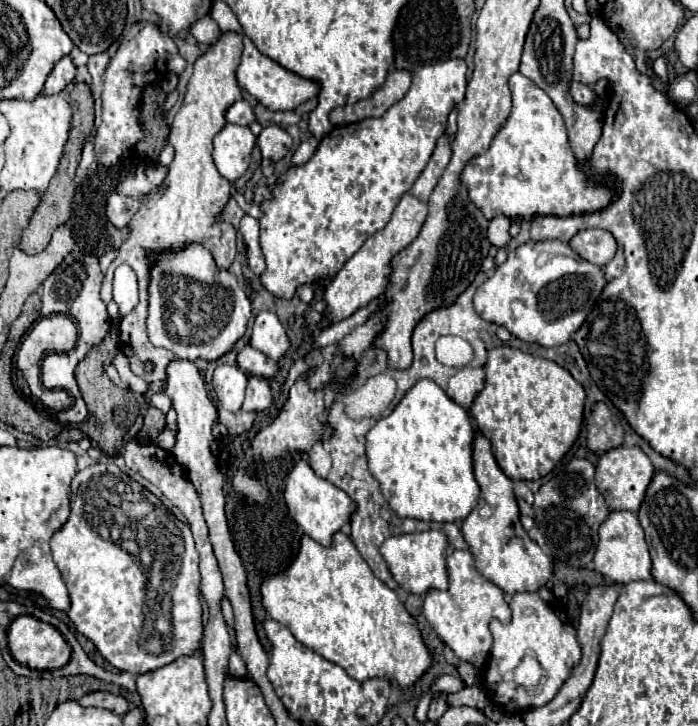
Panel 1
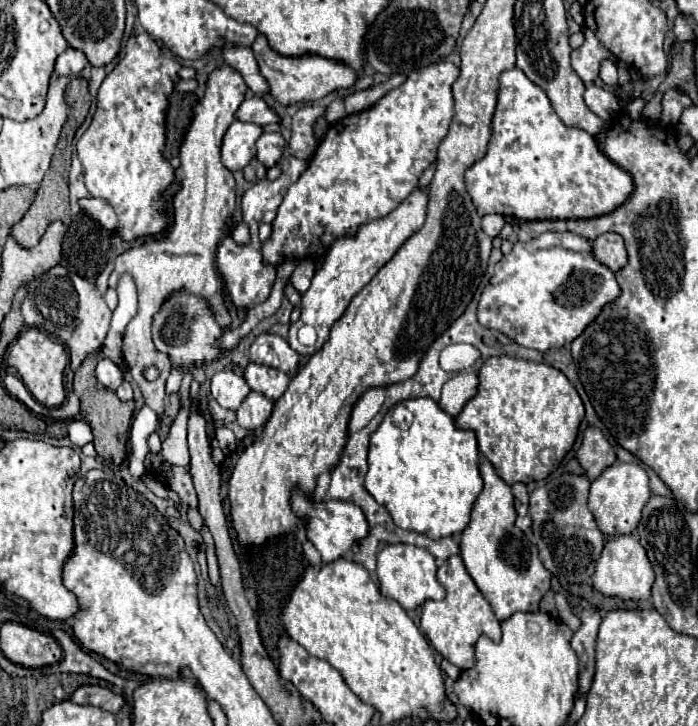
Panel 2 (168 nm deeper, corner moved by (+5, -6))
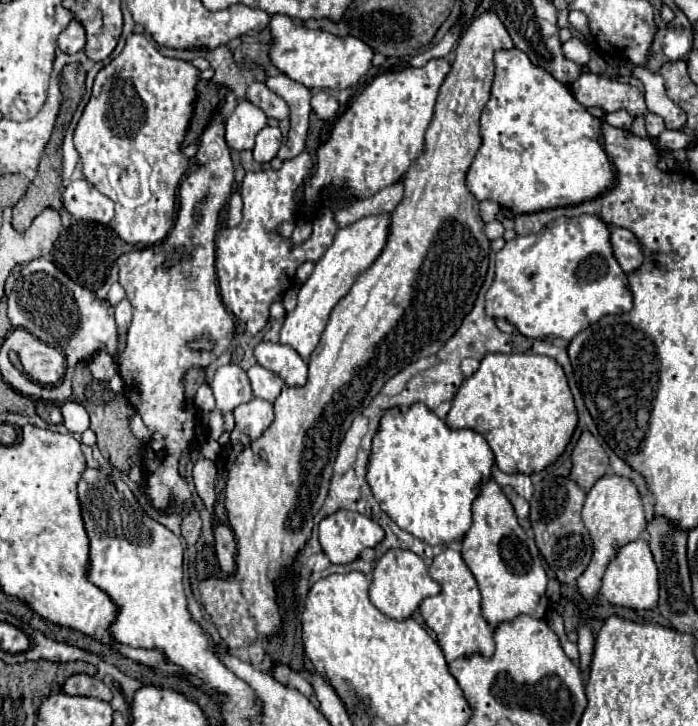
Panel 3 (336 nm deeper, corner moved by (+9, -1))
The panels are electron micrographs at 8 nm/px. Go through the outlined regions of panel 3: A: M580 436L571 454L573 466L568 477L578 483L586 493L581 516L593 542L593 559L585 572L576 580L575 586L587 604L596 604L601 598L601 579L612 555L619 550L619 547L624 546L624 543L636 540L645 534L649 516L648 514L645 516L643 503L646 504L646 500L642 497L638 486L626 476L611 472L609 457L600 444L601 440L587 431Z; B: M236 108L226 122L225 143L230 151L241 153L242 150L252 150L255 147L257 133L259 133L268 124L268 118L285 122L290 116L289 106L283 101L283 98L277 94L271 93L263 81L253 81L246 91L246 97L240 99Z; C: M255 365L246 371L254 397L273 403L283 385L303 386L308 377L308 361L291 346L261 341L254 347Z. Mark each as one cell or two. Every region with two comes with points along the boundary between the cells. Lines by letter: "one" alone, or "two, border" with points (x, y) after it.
A: two, border (610, 472), (604, 474), (586, 493)
B: two, border (245, 99), (253, 103), (267, 118)
C: two, border (257, 363), (270, 369), (284, 384)

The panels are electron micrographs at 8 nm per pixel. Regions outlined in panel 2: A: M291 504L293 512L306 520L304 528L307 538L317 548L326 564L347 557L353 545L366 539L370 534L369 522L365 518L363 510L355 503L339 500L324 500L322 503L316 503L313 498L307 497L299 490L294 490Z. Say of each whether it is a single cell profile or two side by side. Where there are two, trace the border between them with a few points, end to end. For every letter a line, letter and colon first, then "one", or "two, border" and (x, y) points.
A: one

